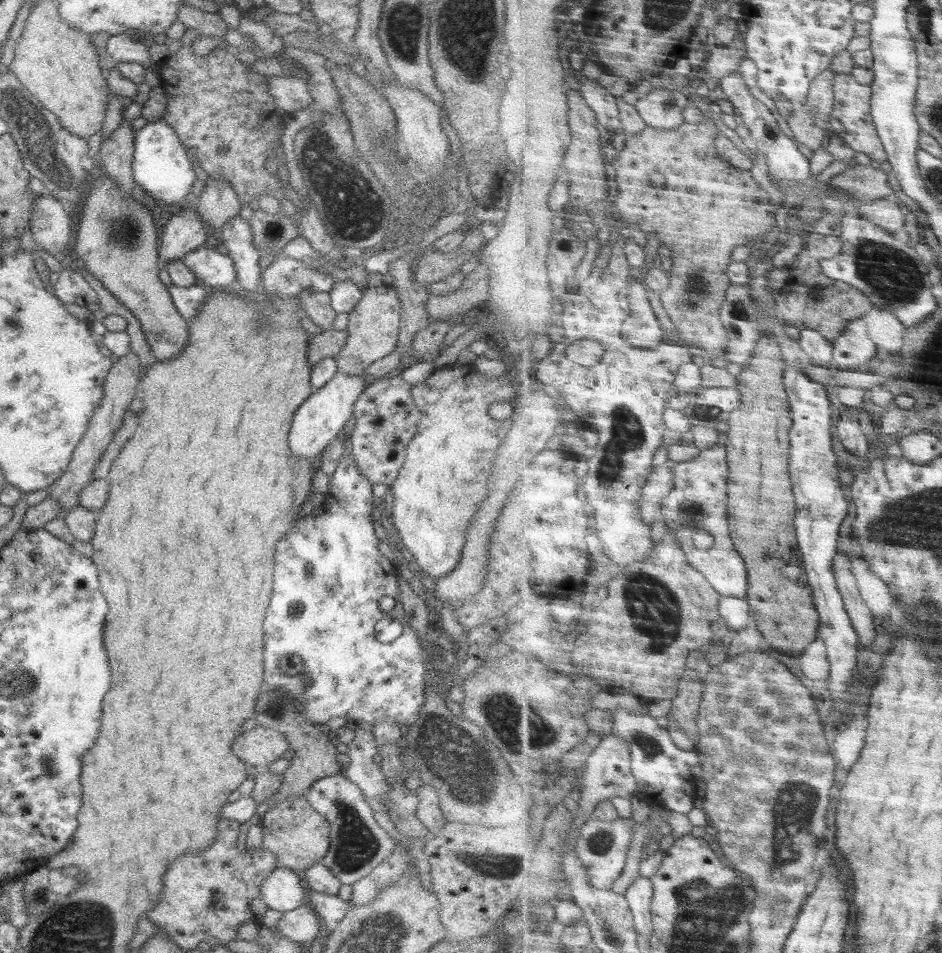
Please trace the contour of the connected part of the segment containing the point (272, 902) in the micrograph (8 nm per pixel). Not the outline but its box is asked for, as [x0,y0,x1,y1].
[260,867,307,912]

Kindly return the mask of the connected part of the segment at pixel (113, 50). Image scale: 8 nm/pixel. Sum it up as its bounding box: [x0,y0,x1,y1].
[102,33,157,69]

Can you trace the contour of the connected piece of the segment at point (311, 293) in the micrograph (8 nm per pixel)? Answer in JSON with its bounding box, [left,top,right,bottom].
[296,287,337,329]

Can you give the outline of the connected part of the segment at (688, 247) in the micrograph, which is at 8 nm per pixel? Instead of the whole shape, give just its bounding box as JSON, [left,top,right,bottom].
[610,124,784,356]

